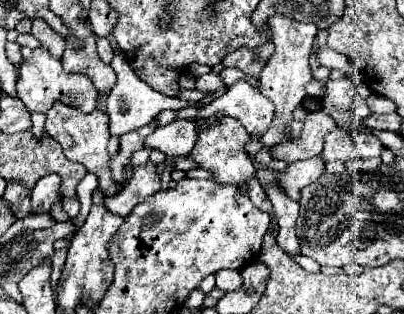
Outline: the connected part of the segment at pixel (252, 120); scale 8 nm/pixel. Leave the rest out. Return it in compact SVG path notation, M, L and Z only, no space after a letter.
M245 80L235 82L223 96L213 100L211 106L199 108L199 118L215 112L225 112L227 116L239 120L251 136L265 134L275 118L273 104Z

